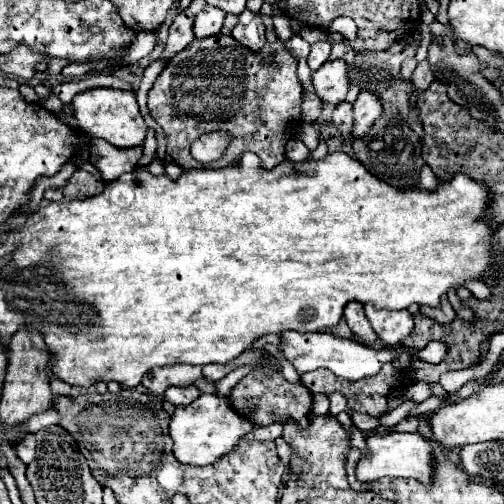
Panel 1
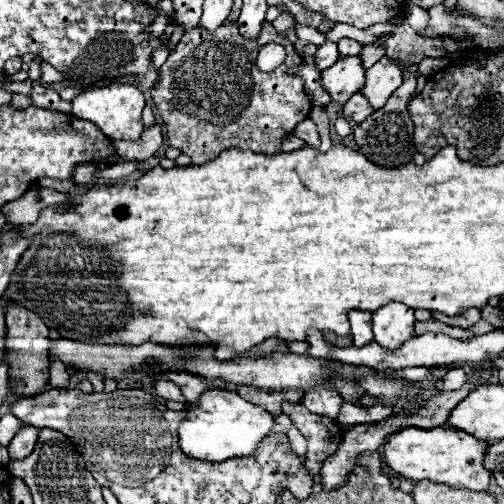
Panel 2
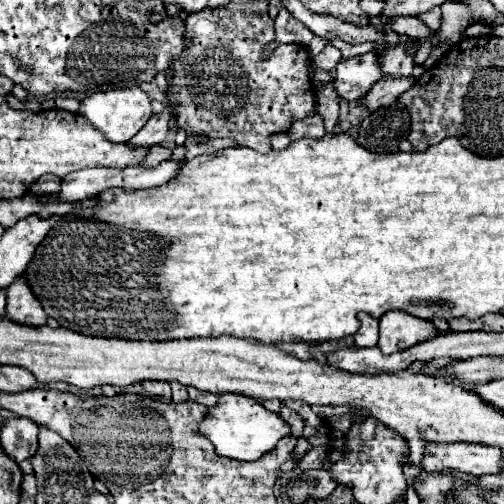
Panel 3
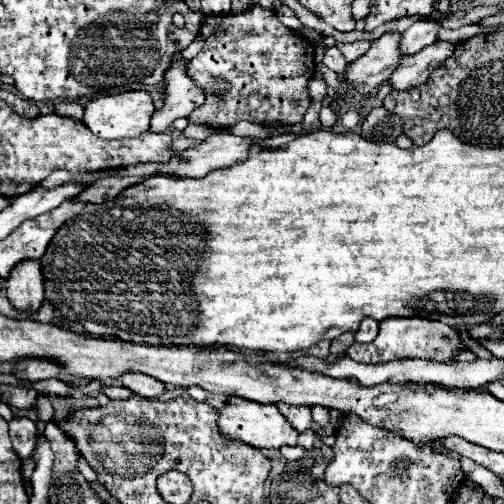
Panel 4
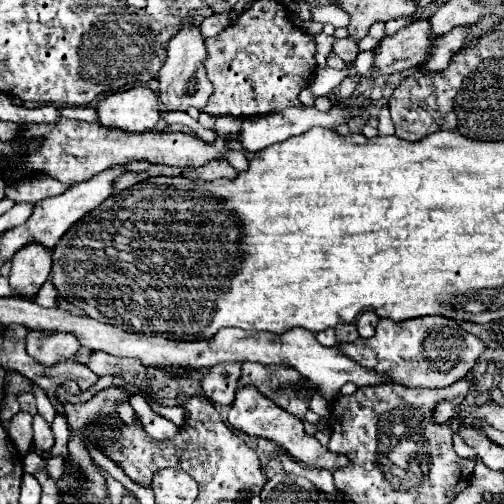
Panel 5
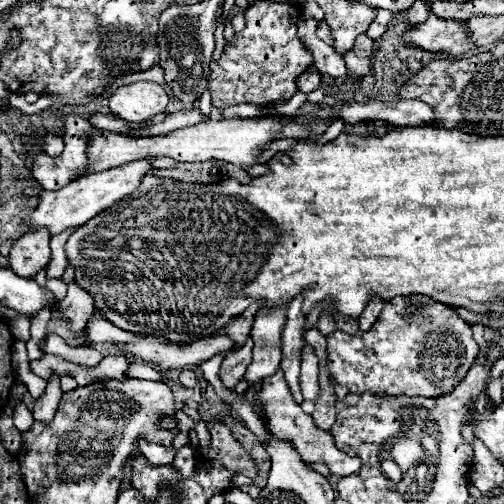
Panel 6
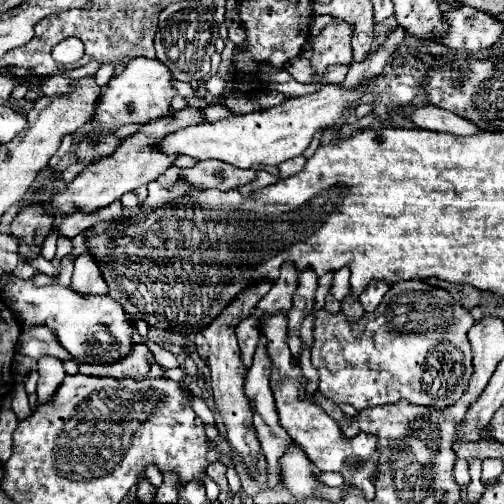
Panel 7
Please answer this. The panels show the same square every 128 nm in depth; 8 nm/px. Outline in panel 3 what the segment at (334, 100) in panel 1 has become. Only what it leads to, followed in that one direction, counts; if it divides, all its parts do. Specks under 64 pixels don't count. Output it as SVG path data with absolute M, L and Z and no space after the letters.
M368 52L362 56L340 60L332 76L336 80L336 92L340 94L340 98L360 100L382 78L380 54Z

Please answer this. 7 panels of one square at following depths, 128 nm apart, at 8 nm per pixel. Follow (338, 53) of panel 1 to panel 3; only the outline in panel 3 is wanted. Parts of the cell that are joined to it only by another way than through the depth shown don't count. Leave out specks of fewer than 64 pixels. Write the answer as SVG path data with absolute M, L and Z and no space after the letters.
M330 40L330 44L336 46L342 52L342 58L352 58L352 56L360 56L360 54L376 50L376 44L372 44L372 42L348 44L348 42L342 42L342 40Z

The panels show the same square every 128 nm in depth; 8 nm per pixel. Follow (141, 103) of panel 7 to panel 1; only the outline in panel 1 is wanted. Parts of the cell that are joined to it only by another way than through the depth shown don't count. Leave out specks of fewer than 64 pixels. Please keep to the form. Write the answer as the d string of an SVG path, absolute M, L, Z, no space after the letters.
M94 88L86 90L72 100L74 118L78 126L94 138L104 138L106 142L118 148L132 148L144 142L146 122L140 114L136 94L130 90L114 90L114 88Z

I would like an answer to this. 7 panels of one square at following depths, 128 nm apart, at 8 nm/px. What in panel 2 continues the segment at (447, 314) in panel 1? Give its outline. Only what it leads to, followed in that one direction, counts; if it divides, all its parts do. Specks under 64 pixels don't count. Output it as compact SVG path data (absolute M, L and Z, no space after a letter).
M472 308L472 310L468 310L468 312L464 312L464 316L454 316L454 318L450 318L450 316L440 316L440 314L434 314L434 318L436 320L440 320L440 322L444 322L444 324L450 324L450 326L460 326L460 328L464 328L464 330L470 330L478 320L482 320L482 314L480 314L480 310L476 310L476 308Z

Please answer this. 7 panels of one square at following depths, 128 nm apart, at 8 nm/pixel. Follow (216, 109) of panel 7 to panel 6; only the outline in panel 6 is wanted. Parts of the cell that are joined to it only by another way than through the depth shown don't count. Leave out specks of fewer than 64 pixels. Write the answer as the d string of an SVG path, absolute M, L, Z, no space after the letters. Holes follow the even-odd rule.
M182 108L180 112L174 112L174 114L168 114L166 120L162 124L154 124L154 126L148 126L146 128L146 134L164 134L164 132L172 132L176 128L182 128L182 126L196 126L200 122L206 122L208 118L200 112L200 110L188 110L188 108ZM76 114L64 118L62 124L64 152L58 158L52 158L42 151L36 151L30 177L38 180L44 190L60 190L68 184L72 176L78 176L88 170L88 142L94 126Z

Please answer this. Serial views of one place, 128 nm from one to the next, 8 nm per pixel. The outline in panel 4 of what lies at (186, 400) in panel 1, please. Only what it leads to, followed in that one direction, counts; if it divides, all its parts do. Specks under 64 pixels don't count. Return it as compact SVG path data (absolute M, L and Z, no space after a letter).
M124 372L118 378L118 384L122 384L124 388L132 390L134 394L142 396L142 398L158 398L164 392L164 384L152 376L144 376L140 372Z

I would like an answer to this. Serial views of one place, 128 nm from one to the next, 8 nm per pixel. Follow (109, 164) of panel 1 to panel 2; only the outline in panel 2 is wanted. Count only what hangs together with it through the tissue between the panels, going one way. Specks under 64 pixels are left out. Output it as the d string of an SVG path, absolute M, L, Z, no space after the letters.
M152 124L142 132L140 140L136 140L136 142L126 142L126 140L120 140L120 142L114 140L114 142L116 142L116 152L122 156L122 160L144 162L154 152L158 152L164 138L162 138L160 124Z

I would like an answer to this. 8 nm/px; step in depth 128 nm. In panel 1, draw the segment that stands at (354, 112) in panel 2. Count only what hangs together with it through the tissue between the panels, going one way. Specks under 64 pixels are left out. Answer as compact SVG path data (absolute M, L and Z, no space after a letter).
M340 102L332 114L332 122L338 126L342 134L350 134L354 128L354 116L352 116L352 104Z

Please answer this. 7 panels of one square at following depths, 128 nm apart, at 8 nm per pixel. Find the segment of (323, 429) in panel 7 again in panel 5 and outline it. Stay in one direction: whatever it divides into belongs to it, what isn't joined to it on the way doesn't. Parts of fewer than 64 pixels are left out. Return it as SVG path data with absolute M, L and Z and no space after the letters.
M248 384L248 386L242 386L238 392L236 392L236 400L232 404L232 410L228 412L228 422L236 428L236 430L242 430L250 436L260 436L260 438L268 438L268 440L274 440L278 442L284 450L288 450L298 462L304 462L306 466L312 466L312 468L326 468L326 470L338 470L338 468L346 468L346 466L352 466L352 462L342 456L342 454L334 454L334 452L328 452L326 446L322 446L314 436L306 434L304 430L304 420L294 416L294 414L288 414L286 410L282 410L278 404L274 404L268 396L264 396L256 386Z

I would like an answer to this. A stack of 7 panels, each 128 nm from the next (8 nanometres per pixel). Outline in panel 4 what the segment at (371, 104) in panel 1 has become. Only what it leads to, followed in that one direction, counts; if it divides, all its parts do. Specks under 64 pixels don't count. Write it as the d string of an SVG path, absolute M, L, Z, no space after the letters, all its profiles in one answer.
M432 18L414 22L406 32L402 32L402 44L400 44L402 54L414 54L414 52L420 52L420 48L430 46L436 40L440 28L442 28L442 22Z

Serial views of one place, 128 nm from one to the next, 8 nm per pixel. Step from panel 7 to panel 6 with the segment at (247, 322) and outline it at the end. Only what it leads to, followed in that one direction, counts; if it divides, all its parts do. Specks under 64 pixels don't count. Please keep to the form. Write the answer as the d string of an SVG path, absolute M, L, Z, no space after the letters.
M248 338L240 350L224 356L224 362L220 366L220 378L222 378L224 386L234 388L242 380L250 362L252 362L252 340Z

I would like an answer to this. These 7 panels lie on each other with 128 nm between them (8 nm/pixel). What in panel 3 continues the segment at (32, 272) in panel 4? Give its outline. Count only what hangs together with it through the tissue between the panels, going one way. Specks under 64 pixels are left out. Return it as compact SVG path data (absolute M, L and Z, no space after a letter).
M18 276L6 288L6 316L14 322L28 324L28 326L42 326L46 324L46 314L42 310L40 300L36 300L26 276Z

